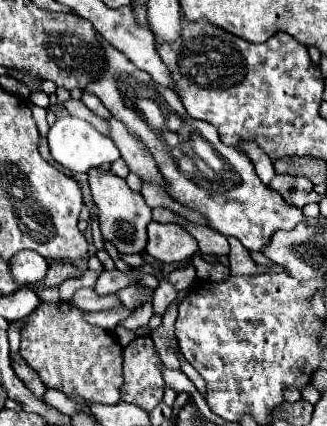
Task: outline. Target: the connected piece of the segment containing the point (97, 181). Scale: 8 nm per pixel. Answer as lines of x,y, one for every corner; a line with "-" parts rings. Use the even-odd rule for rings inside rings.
92,169
88,171
88,183
92,189
94,203
100,209
100,231
104,239
116,245
116,249
144,249
146,247
146,225
152,221
152,209
146,205
144,197
132,191
124,179
112,171

